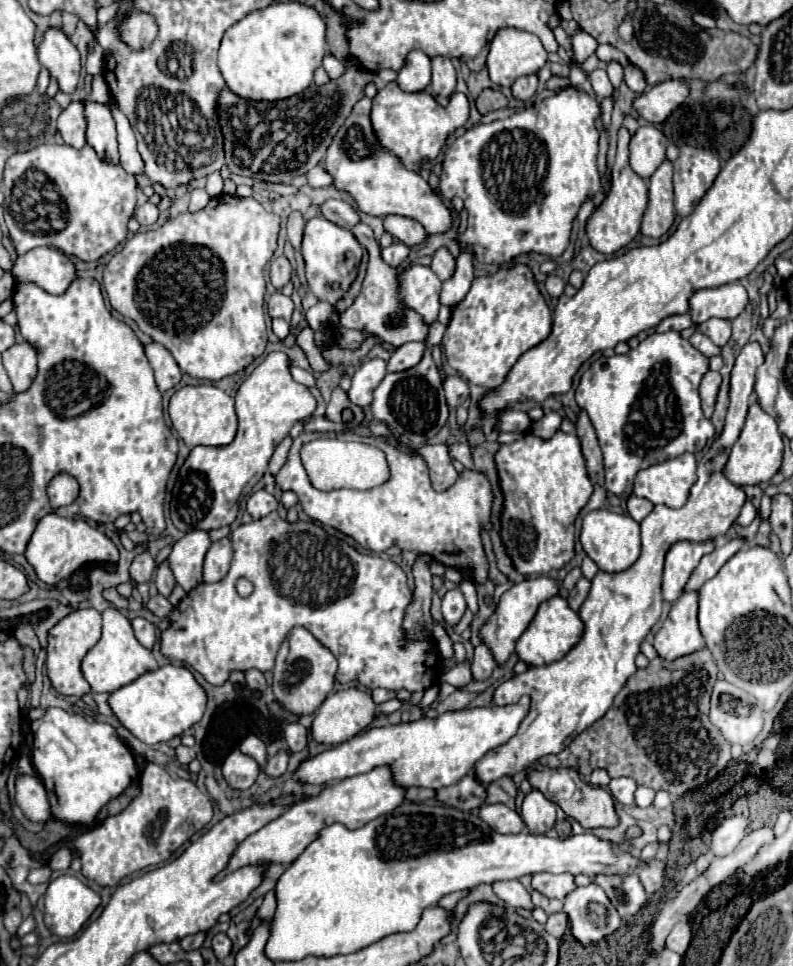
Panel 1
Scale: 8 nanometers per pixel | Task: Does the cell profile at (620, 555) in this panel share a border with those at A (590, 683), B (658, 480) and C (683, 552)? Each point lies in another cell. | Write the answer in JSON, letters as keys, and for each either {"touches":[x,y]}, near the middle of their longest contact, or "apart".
{"A":{"touches":[635,561]},"B":"apart","C":"apart"}

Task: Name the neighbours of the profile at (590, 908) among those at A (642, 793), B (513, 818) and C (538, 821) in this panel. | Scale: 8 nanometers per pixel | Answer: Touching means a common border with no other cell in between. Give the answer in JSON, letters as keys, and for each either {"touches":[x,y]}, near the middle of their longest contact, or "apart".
{"A":"apart","B":"apart","C":"apart"}

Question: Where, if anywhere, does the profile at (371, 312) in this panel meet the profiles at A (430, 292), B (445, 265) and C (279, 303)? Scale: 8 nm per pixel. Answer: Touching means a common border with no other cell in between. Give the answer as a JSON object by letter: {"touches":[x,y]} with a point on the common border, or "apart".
{"A":{"touches":[408,306]},"B":"apart","C":"apart"}

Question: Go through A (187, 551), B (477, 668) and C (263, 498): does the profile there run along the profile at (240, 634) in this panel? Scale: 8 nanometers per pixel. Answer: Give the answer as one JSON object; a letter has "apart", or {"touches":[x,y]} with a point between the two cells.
{"A":{"touches":[194,587]},"B":"apart","C":{"touches":[265,515]}}

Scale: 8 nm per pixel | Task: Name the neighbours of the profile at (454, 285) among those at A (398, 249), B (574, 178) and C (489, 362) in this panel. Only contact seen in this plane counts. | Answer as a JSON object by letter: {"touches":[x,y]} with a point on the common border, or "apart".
{"A":"apart","B":{"touches":[471,252]},"C":{"touches":[465,295]}}

